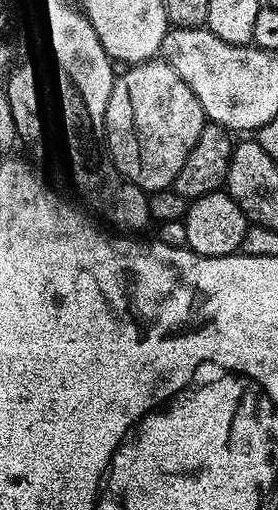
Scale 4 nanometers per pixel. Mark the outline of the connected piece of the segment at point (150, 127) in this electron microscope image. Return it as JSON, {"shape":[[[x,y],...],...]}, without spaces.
{"shape":[[[137,62],[124,70],[127,71],[120,73],[115,79],[115,87],[109,96],[109,104],[103,117],[106,149],[119,173],[140,190],[154,192],[168,189],[201,136],[205,125],[203,109],[197,96],[193,94],[193,88],[189,88],[189,84],[181,80],[181,76],[177,76],[177,72],[167,62]]]}

